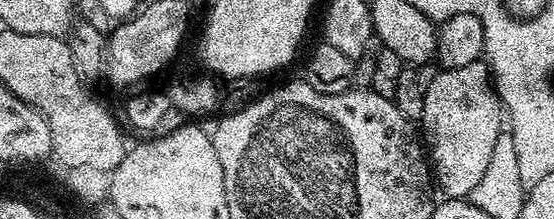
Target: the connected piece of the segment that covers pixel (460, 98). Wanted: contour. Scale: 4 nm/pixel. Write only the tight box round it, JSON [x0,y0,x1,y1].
[421,59,504,198]

